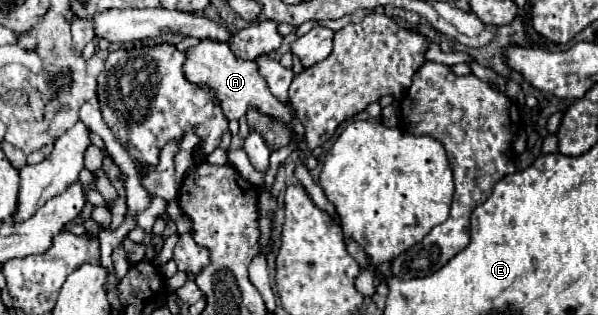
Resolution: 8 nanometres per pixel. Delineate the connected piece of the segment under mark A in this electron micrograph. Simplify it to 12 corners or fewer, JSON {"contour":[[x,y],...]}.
{"contour":[[226,43],[186,49],[184,77],[214,93],[226,119],[248,109],[290,127],[254,61]]}

